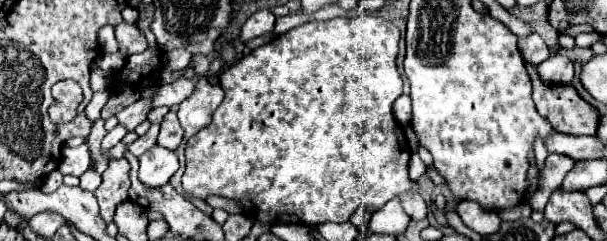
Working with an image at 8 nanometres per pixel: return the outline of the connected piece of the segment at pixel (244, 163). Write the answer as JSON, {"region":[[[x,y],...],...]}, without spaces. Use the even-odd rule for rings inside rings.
{"region":[[[364,16],[364,18],[332,18],[324,22],[306,22],[298,28],[288,30],[282,36],[276,36],[268,44],[252,50],[248,56],[238,60],[236,64],[228,66],[220,74],[220,86],[226,92],[222,104],[214,110],[212,122],[202,128],[190,142],[186,144],[186,170],[182,176],[182,186],[188,194],[196,198],[206,198],[210,194],[224,196],[230,200],[240,202],[240,206],[246,210],[244,214],[258,222],[268,224],[322,224],[322,222],[348,222],[350,216],[360,206],[374,206],[382,208],[388,200],[400,196],[402,192],[408,192],[412,186],[412,180],[408,176],[408,162],[410,162],[410,148],[404,138],[404,128],[396,122],[392,114],[394,100],[402,94],[402,78],[396,68],[396,56],[398,56],[398,40],[400,30],[376,16]]]}

